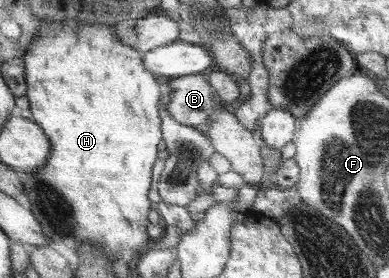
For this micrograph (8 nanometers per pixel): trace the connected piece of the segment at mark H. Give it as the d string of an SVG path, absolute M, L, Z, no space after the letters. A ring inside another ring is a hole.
M79 16L41 29L23 58L31 119L45 129L53 143L53 157L35 174L21 176L25 195L31 199L31 211L39 219L43 233L71 249L77 250L81 243L91 241L105 249L109 258L137 261L154 242L147 231L149 213L155 209L149 195L159 155L157 145L164 141L159 104L165 87L144 65L144 54L125 45L113 25L93 23L82 27Z

